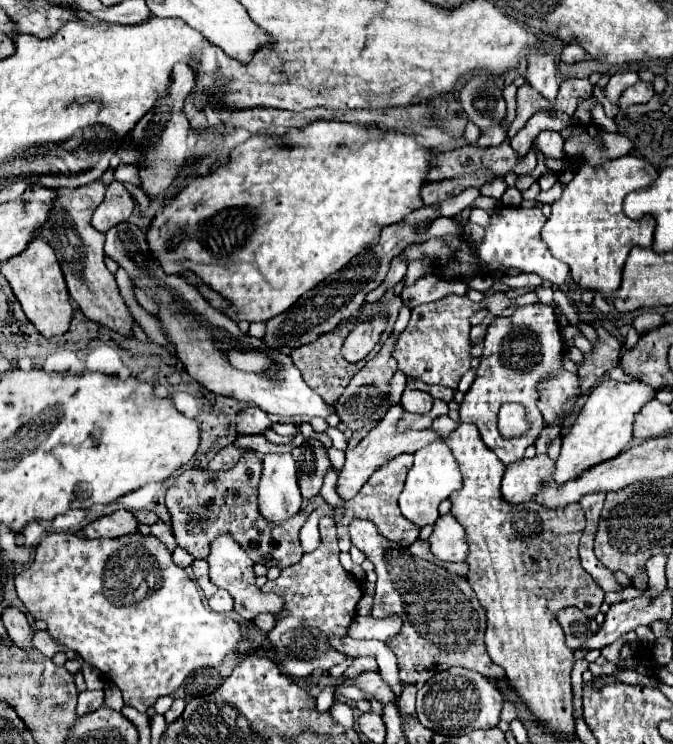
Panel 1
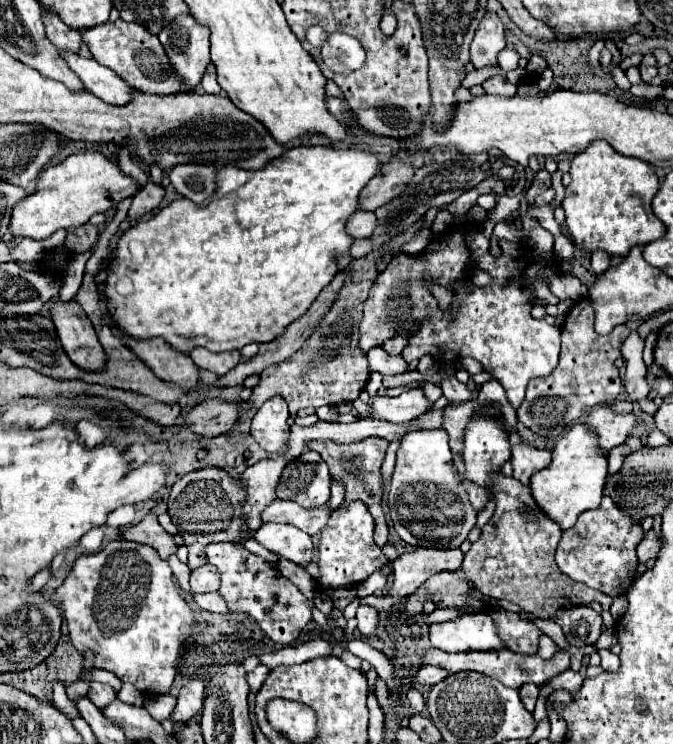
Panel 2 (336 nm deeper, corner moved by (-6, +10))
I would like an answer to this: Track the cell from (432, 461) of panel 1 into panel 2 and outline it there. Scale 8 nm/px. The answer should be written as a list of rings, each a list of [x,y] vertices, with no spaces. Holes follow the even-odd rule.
[[[414,430],[402,438],[392,486],[388,494],[390,516],[398,536],[412,546],[456,548],[476,524],[476,510],[460,484],[460,476],[452,466],[448,436],[438,430]]]

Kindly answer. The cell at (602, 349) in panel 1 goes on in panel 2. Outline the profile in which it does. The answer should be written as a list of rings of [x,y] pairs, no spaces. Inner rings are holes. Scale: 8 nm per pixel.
[[[590,298],[578,300],[562,326],[562,352],[558,368],[542,380],[532,380],[526,398],[518,408],[518,420],[534,434],[558,438],[566,426],[592,412],[600,404],[612,402],[620,394],[620,374],[614,360],[620,356],[620,344],[630,334],[628,326],[620,324],[610,334],[600,336],[594,330],[594,304]]]

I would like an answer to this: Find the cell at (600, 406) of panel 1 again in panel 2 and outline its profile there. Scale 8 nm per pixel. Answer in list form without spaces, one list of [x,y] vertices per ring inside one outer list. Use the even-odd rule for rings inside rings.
[[[580,422],[570,426],[570,430],[556,442],[550,466],[532,476],[530,490],[538,506],[552,520],[556,520],[562,530],[566,530],[576,524],[576,518],[582,512],[598,508],[608,476],[606,468],[608,468],[608,454],[606,450],[600,448],[596,432],[592,432],[590,428],[586,428],[586,424]]]

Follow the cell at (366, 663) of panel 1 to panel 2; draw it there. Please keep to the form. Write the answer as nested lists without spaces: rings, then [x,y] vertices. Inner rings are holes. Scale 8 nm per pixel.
[[[358,606],[356,612],[356,620],[358,620],[358,630],[362,636],[372,638],[378,632],[378,612],[370,606]]]

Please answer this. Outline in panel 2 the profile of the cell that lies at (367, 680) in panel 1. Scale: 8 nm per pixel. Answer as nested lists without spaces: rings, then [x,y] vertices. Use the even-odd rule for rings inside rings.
[[[428,648],[426,654],[420,656],[420,664],[422,666],[438,666],[438,668],[444,668],[452,674],[460,672],[460,670],[474,670],[474,672],[482,672],[486,676],[492,676],[492,678],[500,680],[508,688],[520,688],[526,682],[542,686],[544,682],[552,680],[554,676],[566,672],[570,668],[570,652],[560,648],[550,660],[544,660],[536,654],[522,658],[522,656],[518,656],[510,650],[506,650],[506,652],[460,652],[460,654],[450,654],[450,652],[444,652],[440,648]]]

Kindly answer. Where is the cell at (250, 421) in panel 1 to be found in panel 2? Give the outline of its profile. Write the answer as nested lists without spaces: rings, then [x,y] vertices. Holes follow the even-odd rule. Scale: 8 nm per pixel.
[[[282,396],[266,400],[252,418],[252,438],[270,454],[282,452],[288,436],[288,406]]]

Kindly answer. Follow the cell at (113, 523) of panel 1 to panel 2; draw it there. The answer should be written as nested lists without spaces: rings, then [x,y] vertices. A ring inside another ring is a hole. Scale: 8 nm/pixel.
[[[146,514],[144,520],[136,526],[128,526],[122,532],[122,538],[138,542],[138,544],[148,544],[158,550],[158,554],[166,560],[170,554],[176,552],[176,544],[172,536],[158,524],[156,514]]]

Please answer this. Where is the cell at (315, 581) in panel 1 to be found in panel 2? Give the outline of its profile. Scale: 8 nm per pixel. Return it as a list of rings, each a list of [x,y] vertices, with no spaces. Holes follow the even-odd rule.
[[[360,500],[342,502],[342,506],[332,512],[326,528],[320,532],[320,542],[316,548],[320,554],[318,560],[320,578],[316,580],[316,584],[320,586],[322,592],[350,588],[360,580],[366,580],[376,568],[388,564],[388,558],[374,544],[372,532],[374,532],[374,518],[370,516],[366,504],[362,504]]]

